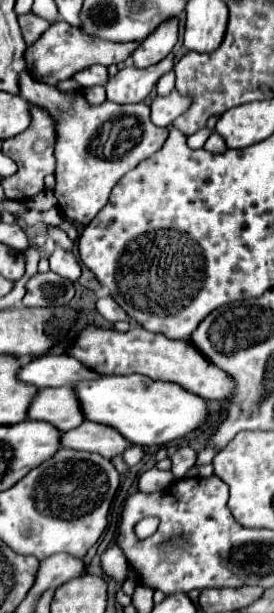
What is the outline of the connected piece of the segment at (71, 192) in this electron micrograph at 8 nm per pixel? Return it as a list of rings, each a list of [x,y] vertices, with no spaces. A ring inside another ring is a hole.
[[[27,70],[19,80],[21,96],[37,106],[43,106],[57,120],[57,142],[55,145],[55,196],[59,200],[61,216],[69,222],[89,224],[95,214],[107,204],[107,198],[119,178],[135,168],[141,160],[155,154],[167,134],[149,120],[149,106],[139,104],[111,104],[109,100],[99,106],[89,106],[83,94],[71,96],[39,84]]]

